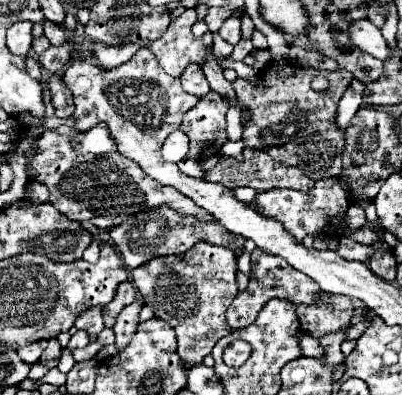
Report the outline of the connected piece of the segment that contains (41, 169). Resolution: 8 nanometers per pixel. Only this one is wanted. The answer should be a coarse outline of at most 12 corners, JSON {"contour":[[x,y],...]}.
{"contour":[[105,123],[37,139],[31,177],[99,229],[161,205],[215,221],[125,159]]}

